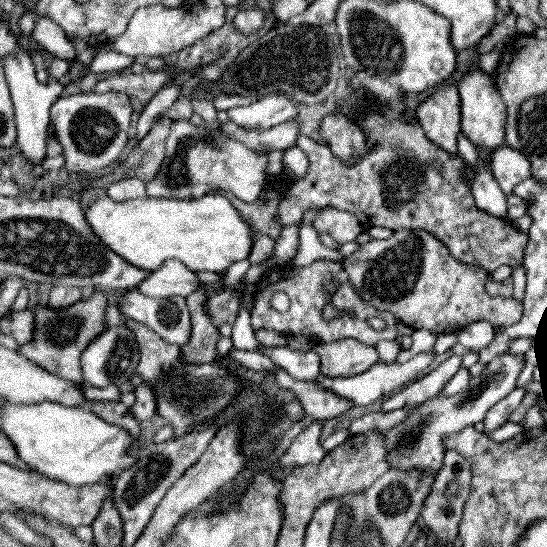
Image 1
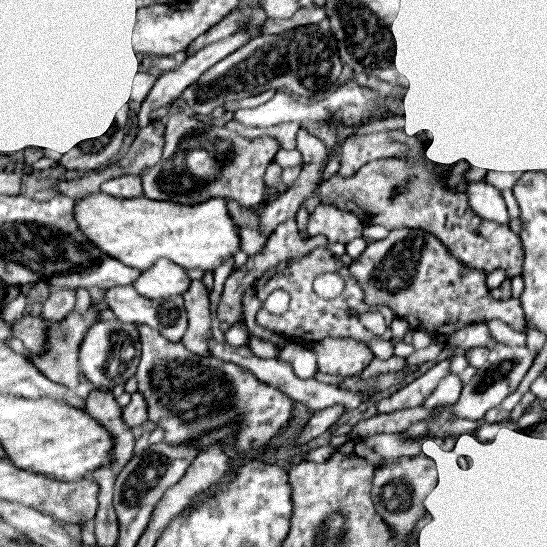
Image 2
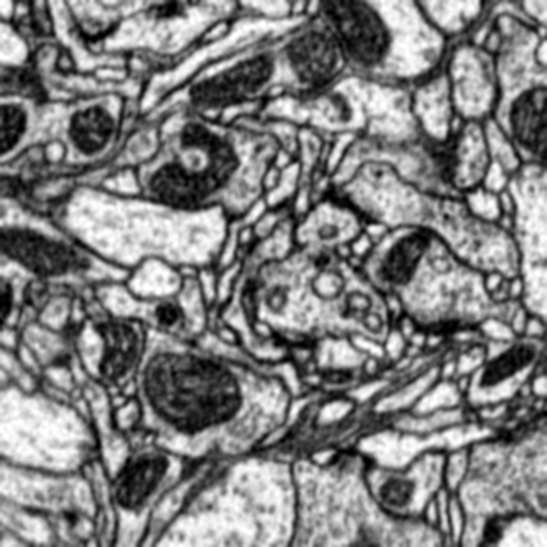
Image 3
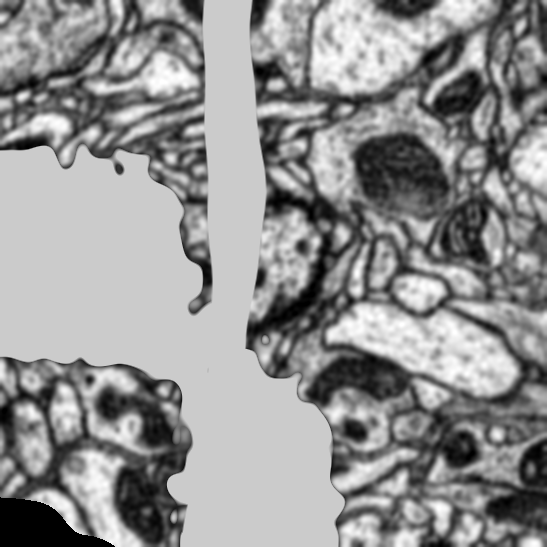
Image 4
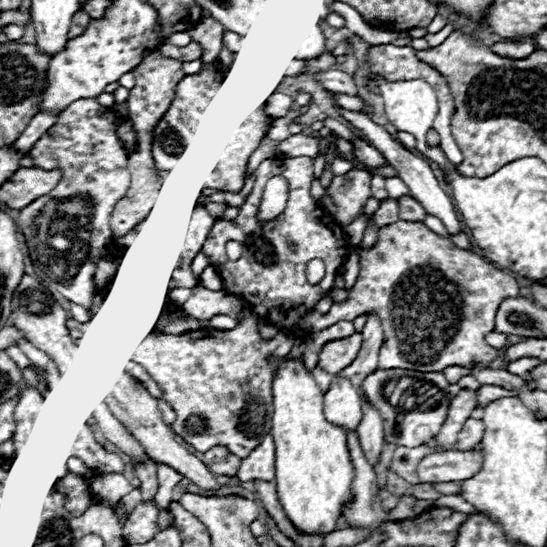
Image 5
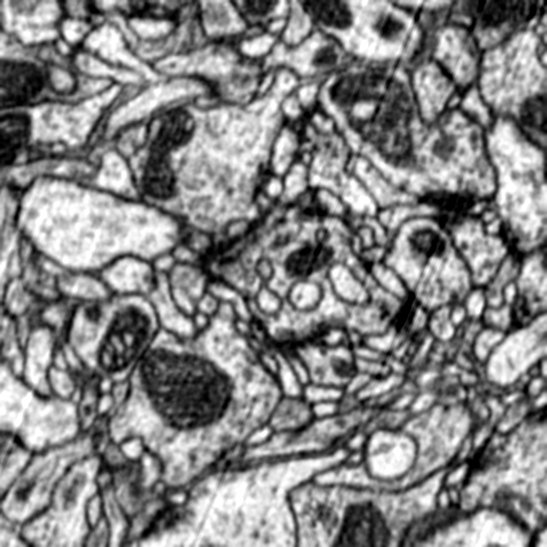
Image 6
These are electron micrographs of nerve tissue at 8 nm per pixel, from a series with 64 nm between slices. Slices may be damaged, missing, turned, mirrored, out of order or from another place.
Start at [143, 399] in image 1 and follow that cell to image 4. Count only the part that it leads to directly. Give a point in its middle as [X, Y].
[476, 156]

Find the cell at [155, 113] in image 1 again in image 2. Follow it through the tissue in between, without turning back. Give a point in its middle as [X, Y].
[170, 87]

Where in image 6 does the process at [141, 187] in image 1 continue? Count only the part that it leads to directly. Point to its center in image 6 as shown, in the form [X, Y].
[114, 176]

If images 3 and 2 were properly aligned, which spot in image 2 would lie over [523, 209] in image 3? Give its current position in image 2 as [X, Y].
[523, 209]

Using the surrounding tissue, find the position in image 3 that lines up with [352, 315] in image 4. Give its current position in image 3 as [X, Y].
[199, 245]

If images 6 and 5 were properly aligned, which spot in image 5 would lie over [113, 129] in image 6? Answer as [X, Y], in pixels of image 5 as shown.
[218, 486]

